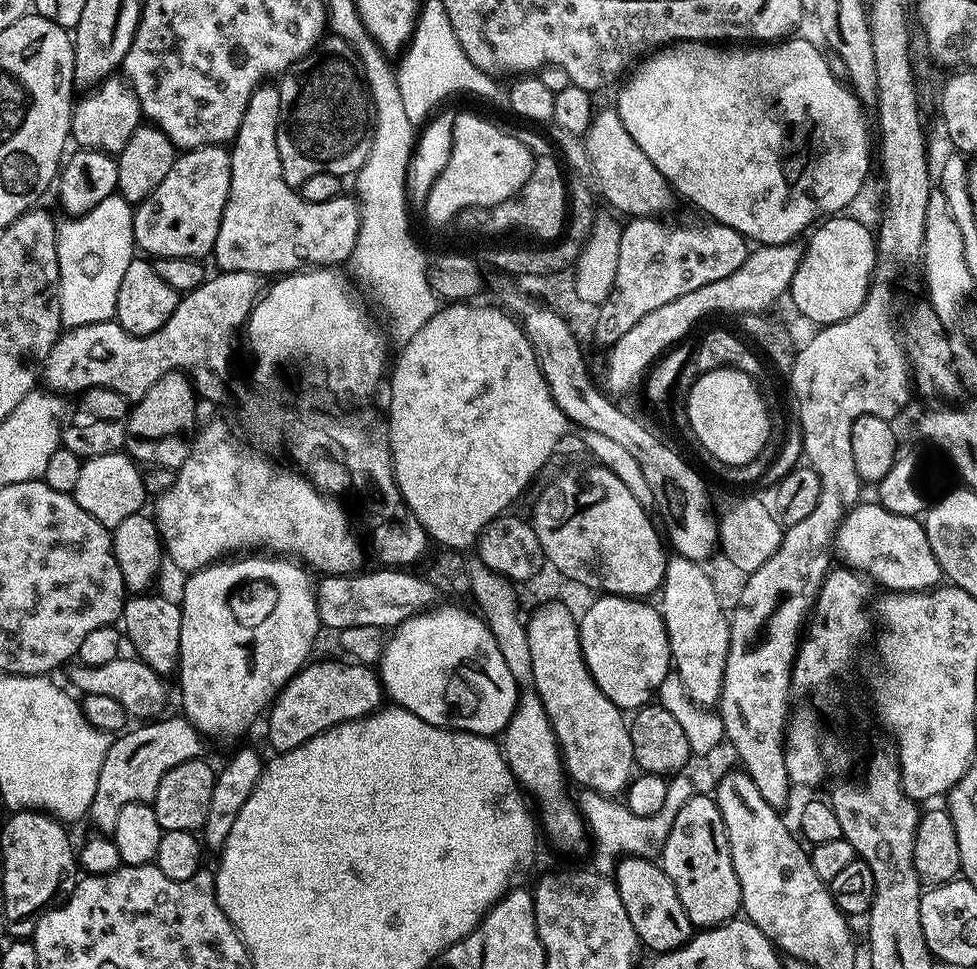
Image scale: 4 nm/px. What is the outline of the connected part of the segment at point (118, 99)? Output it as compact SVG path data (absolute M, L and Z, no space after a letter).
M116 76L108 77L103 83L87 91L73 105L71 116L71 141L79 149L96 149L119 154L125 148L130 135L142 122L140 103L127 83Z

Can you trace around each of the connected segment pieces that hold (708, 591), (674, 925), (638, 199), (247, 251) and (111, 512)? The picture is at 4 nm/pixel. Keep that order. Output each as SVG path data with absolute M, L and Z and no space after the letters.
M673 555L666 566L658 607L660 615L664 617L674 672L682 678L682 686L690 690L718 690L724 681L726 658L730 650L730 616L726 608L724 612L720 592L711 574L702 565L700 560Z
M625 857L617 863L614 873L616 889L626 906L626 915L630 917L630 926L642 938L648 936L680 936L687 938L693 935L694 926L674 890L674 882L665 874L663 867L655 859L643 857Z
M608 106L608 109L593 115L592 124L589 126L583 142L592 163L592 175L595 183L600 183L600 192L617 208L620 212L625 212L625 217L635 218L638 216L651 216L653 218L664 214L664 211L672 204L674 189L646 158L646 153L642 151L642 146L630 138L626 126L622 124L619 113Z
M265 82L250 94L246 112L242 114L235 140L230 144L232 173L230 194L218 226L214 249L216 268L222 272L255 272L267 278L273 274L295 273L317 266L340 266L351 261L352 251L360 233L360 206L351 195L341 194L321 204L303 200L299 191L282 178L282 158L278 158L276 131L280 121L280 89L275 83Z
M123 451L87 457L80 465L78 480L72 493L81 508L109 530L141 511L148 495L139 465Z

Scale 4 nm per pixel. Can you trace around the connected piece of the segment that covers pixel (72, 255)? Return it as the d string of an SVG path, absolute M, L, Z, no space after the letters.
M115 194L103 199L88 213L65 219L65 224L57 227L58 306L60 322L65 329L90 326L115 317L122 277L137 251L132 229L133 211L133 205Z

